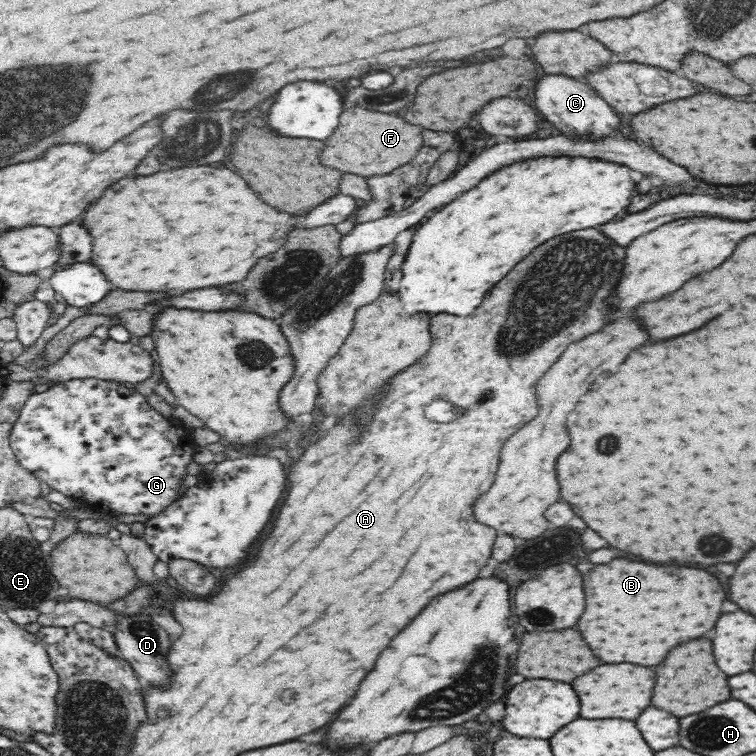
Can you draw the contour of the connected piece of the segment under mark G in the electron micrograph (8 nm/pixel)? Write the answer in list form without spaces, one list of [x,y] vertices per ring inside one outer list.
[[[74,379],[69,381],[58,382],[44,392],[34,393],[24,403],[20,411],[17,422],[11,430],[10,444],[18,462],[36,478],[42,480],[50,488],[62,492],[67,497],[75,498],[102,515],[132,514],[132,516],[146,516],[154,518],[162,514],[166,508],[170,507],[176,500],[182,498],[182,482],[188,478],[188,464],[194,462],[194,454],[198,448],[197,442],[193,435],[193,429],[182,424],[180,420],[166,418],[153,406],[150,406],[144,397],[138,391],[124,387],[123,384],[114,381],[102,379]]]

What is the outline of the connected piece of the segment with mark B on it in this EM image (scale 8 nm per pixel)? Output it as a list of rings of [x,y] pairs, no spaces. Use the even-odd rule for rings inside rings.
[[[622,558],[612,560],[612,564],[596,566],[588,576],[584,576],[584,592],[586,612],[578,620],[578,630],[592,648],[594,656],[608,664],[630,662],[658,666],[674,646],[700,638],[704,632],[710,632],[716,620],[720,618],[724,602],[722,584],[704,570],[680,566],[654,566]]]

